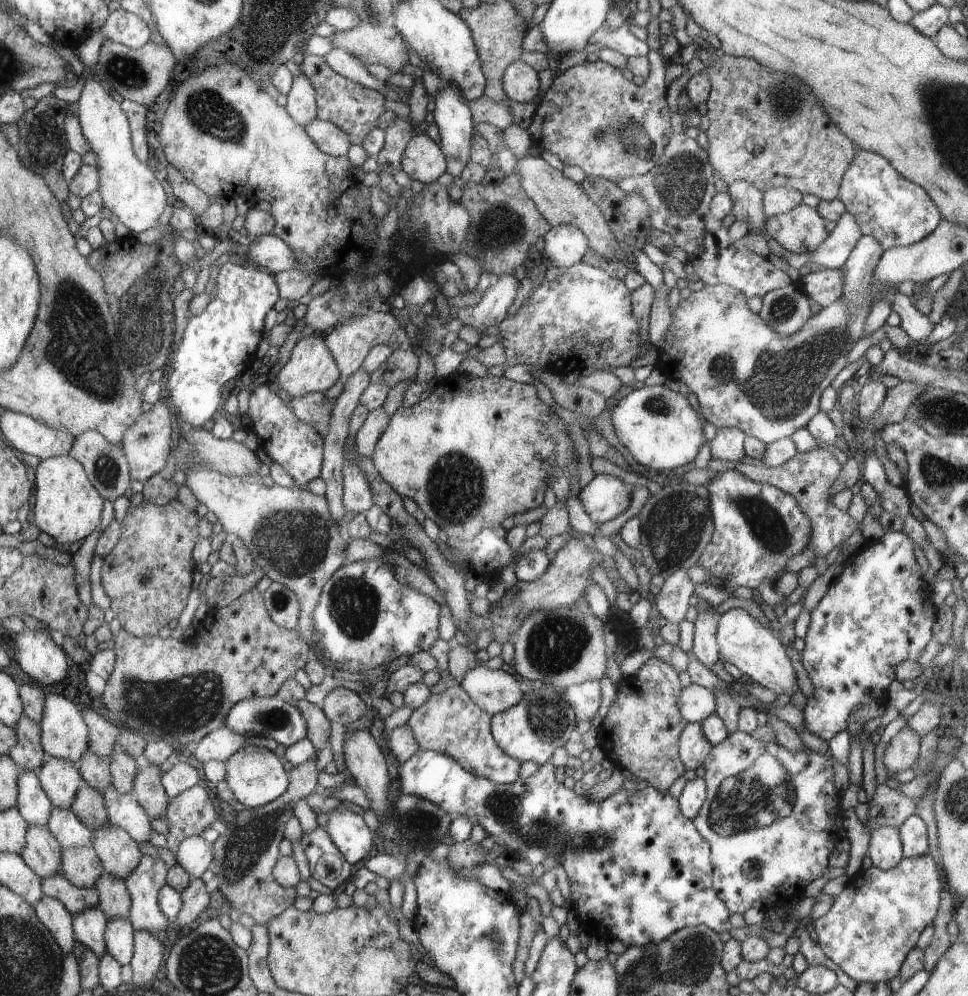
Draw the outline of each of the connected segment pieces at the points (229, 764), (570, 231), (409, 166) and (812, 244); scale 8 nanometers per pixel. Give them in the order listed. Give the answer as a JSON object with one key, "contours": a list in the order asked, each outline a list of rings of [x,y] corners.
{"contours":[[[[246,745],[237,750],[226,763],[225,780],[234,794],[238,807],[253,809],[278,798],[288,788],[288,774],[276,754],[266,747]]],[[[570,225],[551,227],[544,238],[545,244],[540,248],[542,255],[559,269],[567,269],[582,262],[589,250],[584,233]]],[[[416,133],[403,152],[401,168],[411,180],[431,183],[447,172],[447,158],[427,133]]],[[[800,204],[796,208],[770,217],[767,220],[767,234],[781,244],[782,248],[794,254],[814,252],[828,238],[827,221],[816,208]]]]}

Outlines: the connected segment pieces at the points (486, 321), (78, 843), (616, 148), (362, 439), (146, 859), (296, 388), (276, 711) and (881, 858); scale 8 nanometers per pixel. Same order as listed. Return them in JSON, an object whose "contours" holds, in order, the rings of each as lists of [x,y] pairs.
{"contours":[[[[504,273],[496,278],[484,292],[479,304],[474,307],[450,306],[463,324],[470,325],[481,333],[483,328],[500,324],[508,316],[510,306],[514,304],[518,292],[519,280],[514,275]]],[[[70,809],[51,810],[47,829],[58,839],[64,849],[90,847],[93,830],[90,830]]],[[[650,51],[648,54],[649,63],[651,66],[650,74],[646,79],[646,82],[642,86],[636,86],[633,81],[627,80],[623,77],[622,72],[619,68],[610,65],[605,61],[589,62],[585,61],[582,64],[578,64],[566,70],[564,74],[558,76],[553,80],[553,84],[548,88],[546,94],[542,100],[537,104],[537,108],[534,111],[532,122],[528,127],[529,135],[540,150],[545,148],[550,150],[550,152],[556,154],[558,158],[563,162],[564,165],[574,165],[578,168],[582,168],[586,172],[586,177],[604,179],[605,181],[610,181],[611,183],[617,183],[622,181],[623,177],[635,177],[638,175],[643,175],[650,173],[658,162],[662,158],[662,152],[664,152],[664,146],[668,146],[669,141],[672,138],[672,126],[670,126],[670,110],[668,110],[668,104],[666,104],[666,78],[664,78],[664,64],[662,56],[656,51]]],[[[383,406],[367,414],[365,423],[360,427],[353,440],[355,450],[359,454],[371,458],[379,436],[384,432],[389,423],[389,418]]],[[[143,855],[139,865],[125,880],[130,898],[129,921],[136,931],[166,937],[170,924],[158,902],[159,890],[166,885],[169,869],[162,859]]],[[[305,332],[295,344],[290,358],[278,373],[276,386],[286,390],[291,397],[304,397],[308,393],[324,393],[340,379],[339,365],[328,350],[326,337]]],[[[277,696],[274,697],[254,697],[248,700],[240,701],[227,714],[227,727],[230,727],[238,734],[251,736],[265,736],[276,740],[287,749],[296,744],[299,740],[306,738],[306,720],[298,707],[285,703]]],[[[893,826],[872,829],[867,853],[874,867],[888,870],[898,866],[904,858],[899,830]]]]}

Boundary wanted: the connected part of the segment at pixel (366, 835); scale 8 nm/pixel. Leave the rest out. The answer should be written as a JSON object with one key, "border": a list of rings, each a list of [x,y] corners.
{"border":[[[336,804],[339,810],[328,813],[330,819],[325,827],[333,843],[341,850],[342,856],[356,866],[360,860],[368,856],[374,846],[374,832],[366,826],[362,816],[349,810],[342,804]]]}

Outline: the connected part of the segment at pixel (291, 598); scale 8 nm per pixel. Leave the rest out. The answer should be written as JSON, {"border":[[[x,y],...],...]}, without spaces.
{"border":[[[273,582],[263,593],[271,618],[284,629],[298,629],[301,611],[298,595],[283,584]]]}

